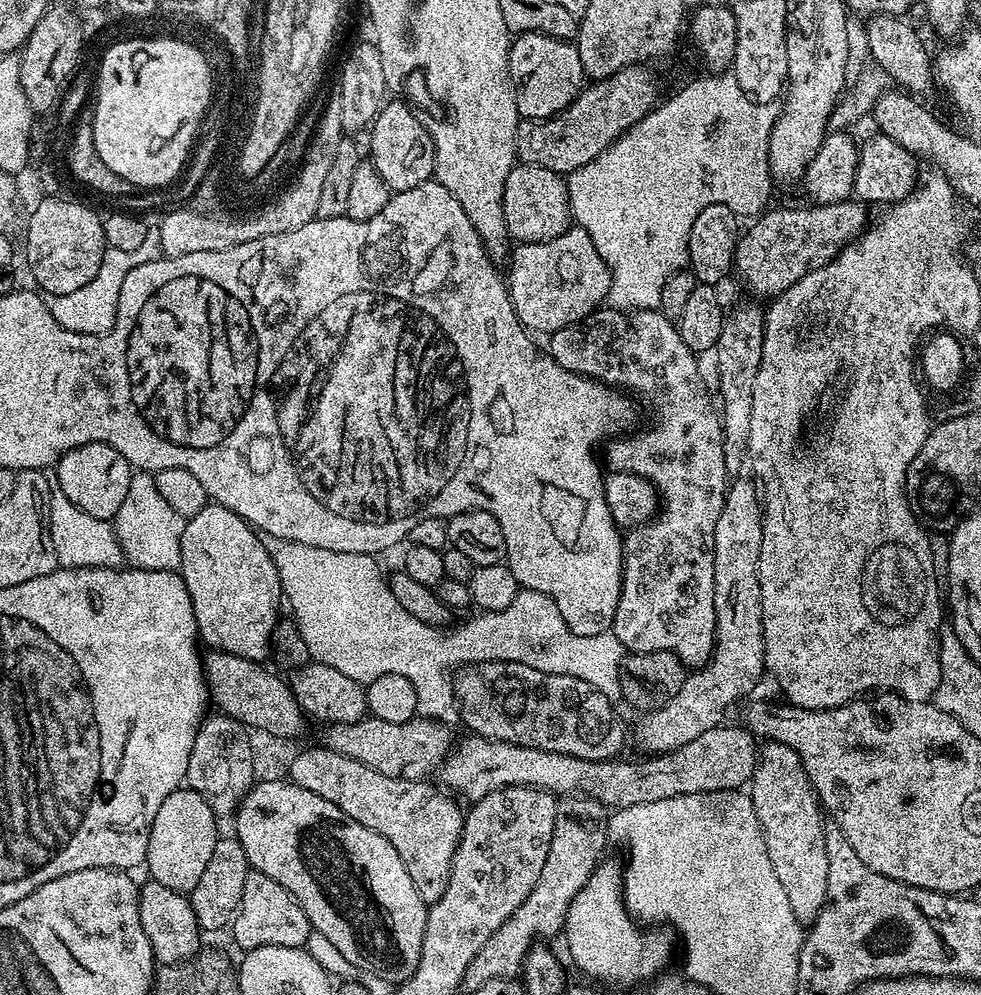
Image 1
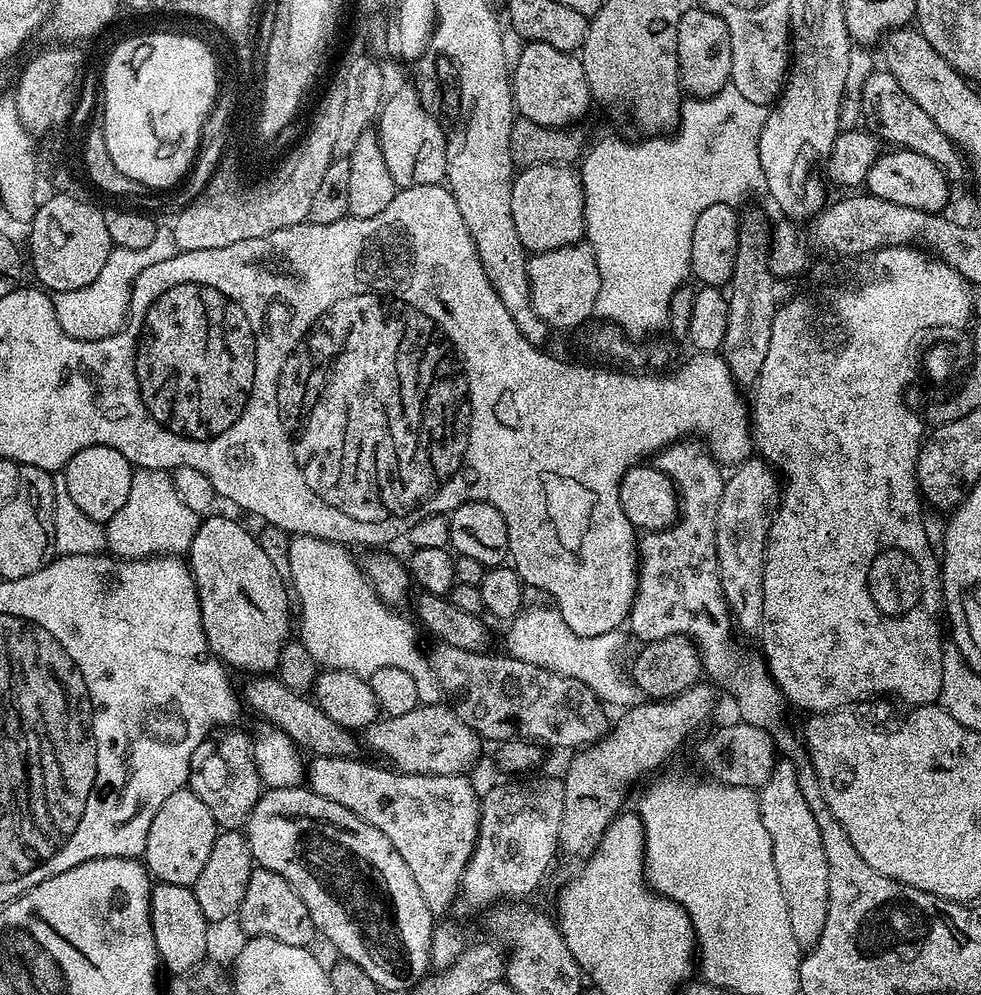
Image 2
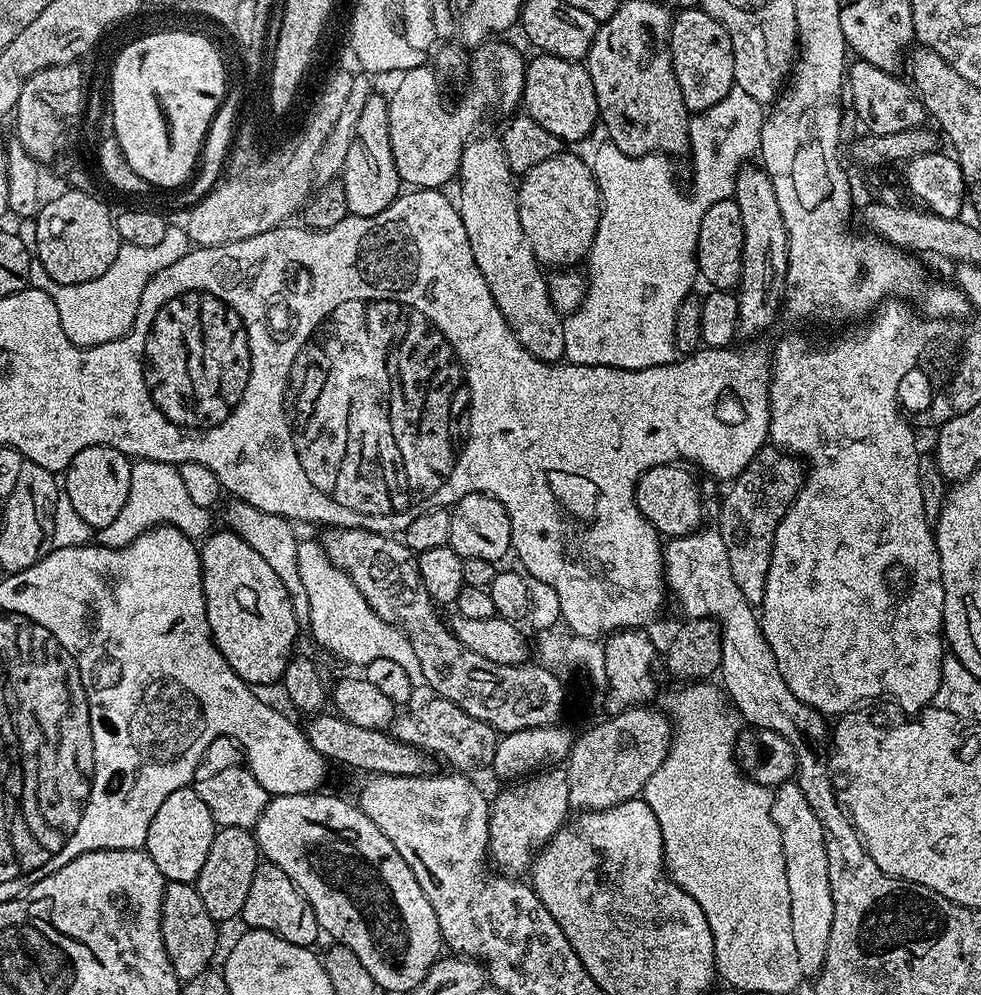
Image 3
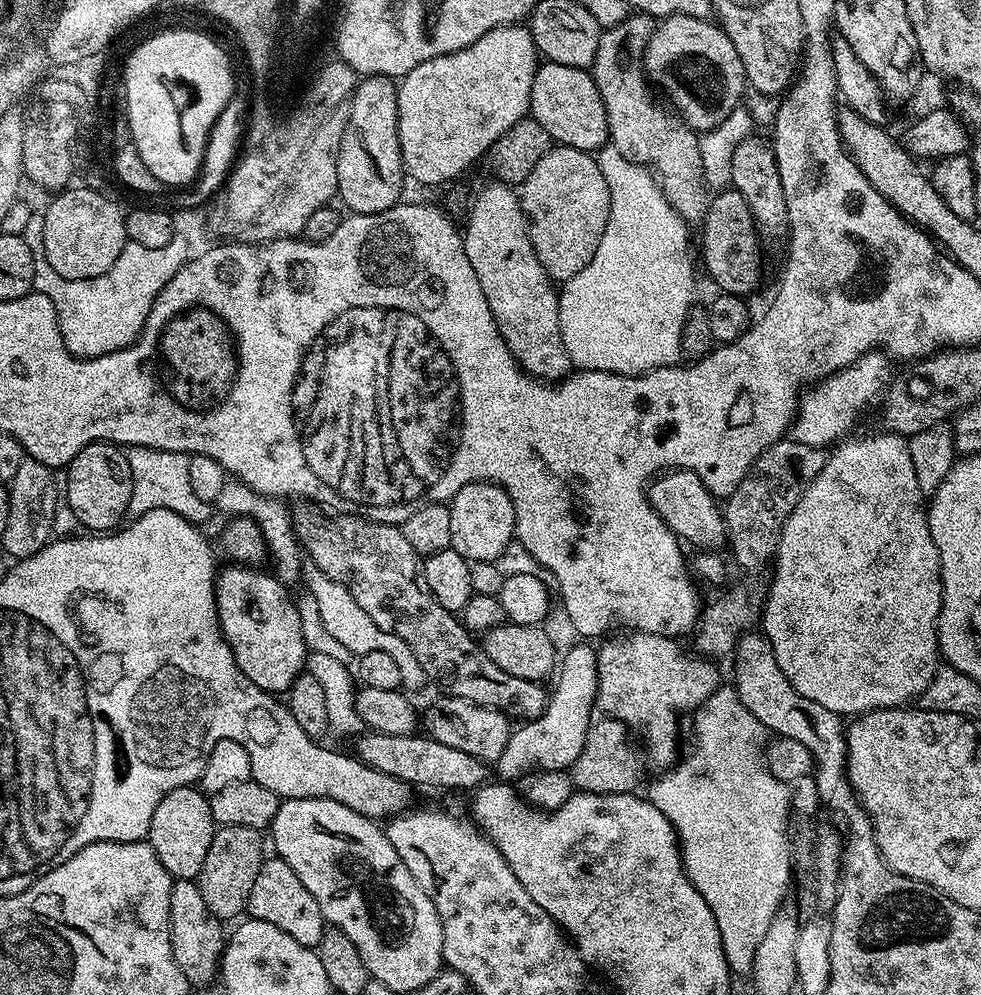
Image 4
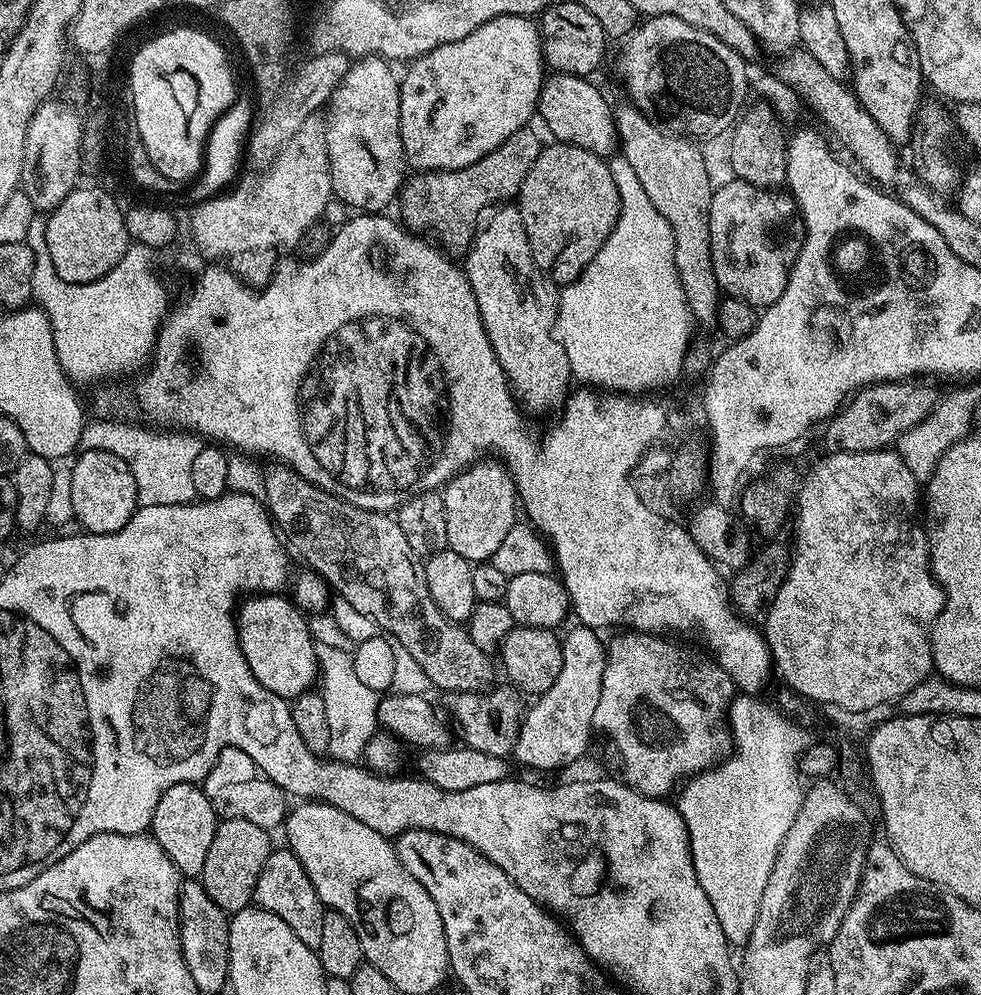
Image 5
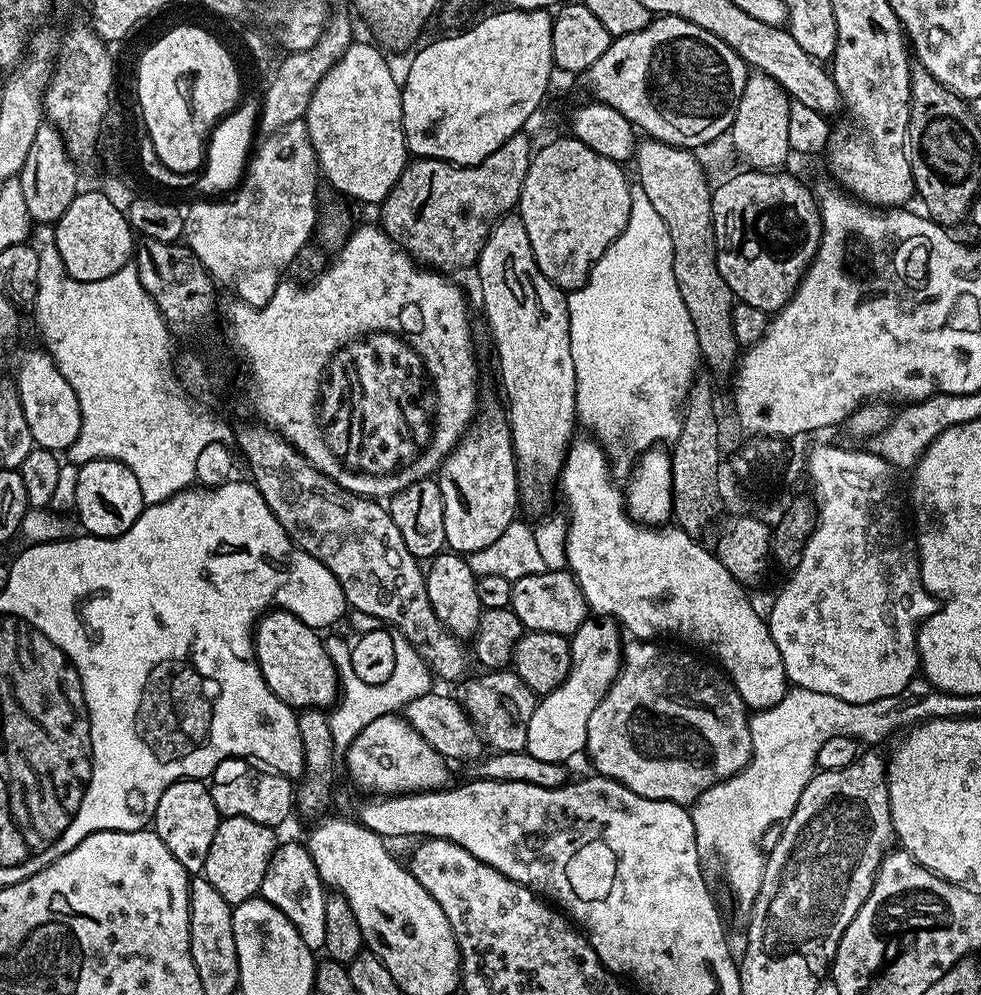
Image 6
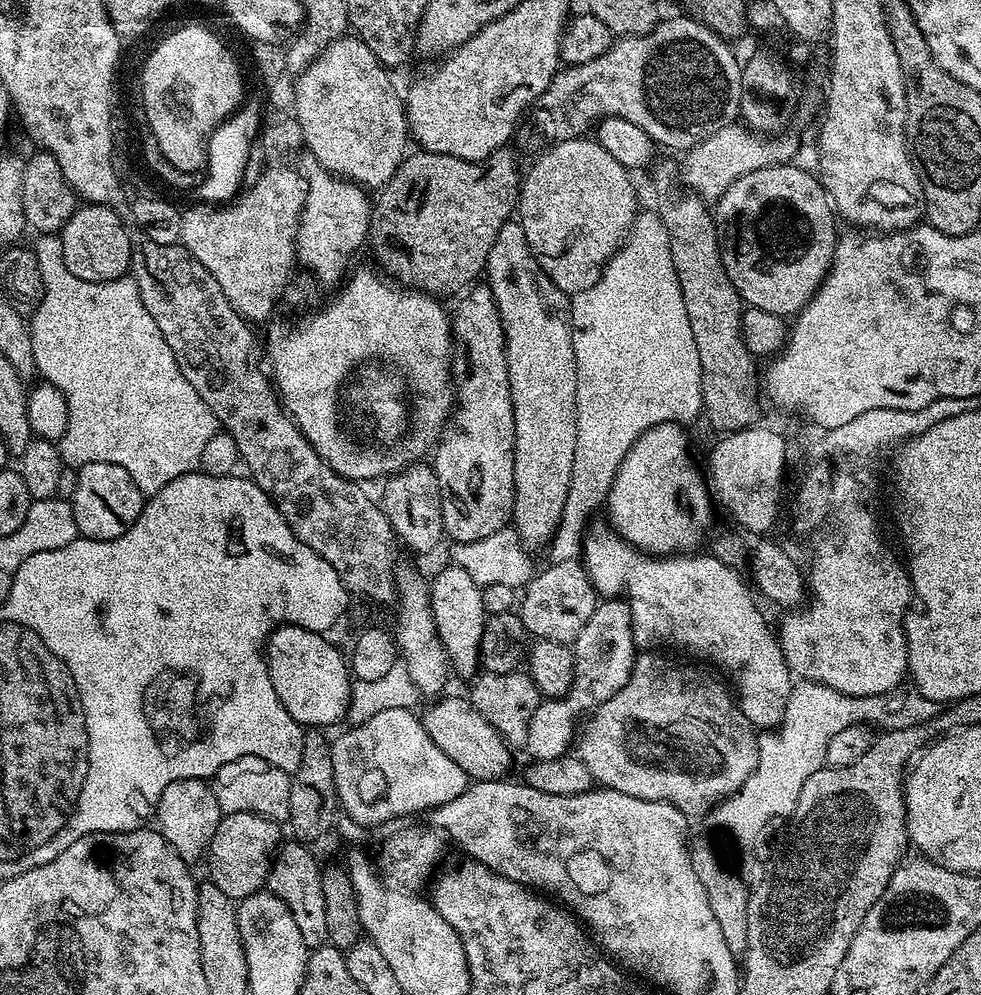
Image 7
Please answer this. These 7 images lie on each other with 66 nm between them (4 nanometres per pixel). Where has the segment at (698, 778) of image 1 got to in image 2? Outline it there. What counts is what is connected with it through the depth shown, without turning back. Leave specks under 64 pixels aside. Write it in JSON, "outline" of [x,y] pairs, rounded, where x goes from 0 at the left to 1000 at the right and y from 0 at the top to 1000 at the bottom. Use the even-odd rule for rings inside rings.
{"outline":[[[749,726],[726,736],[709,752],[709,764],[729,787],[774,794],[791,773],[793,757],[787,738],[768,728]]]}

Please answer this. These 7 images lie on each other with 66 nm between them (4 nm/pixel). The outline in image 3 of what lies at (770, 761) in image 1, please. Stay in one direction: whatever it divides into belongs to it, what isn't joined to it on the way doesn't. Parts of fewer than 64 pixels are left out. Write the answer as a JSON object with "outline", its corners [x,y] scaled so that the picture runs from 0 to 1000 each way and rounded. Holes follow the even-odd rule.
{"outline":[[[800,786],[787,796],[787,821],[797,842],[801,890],[805,890],[805,935],[809,939],[815,980],[828,983],[840,973],[842,951],[846,951],[846,931],[850,931],[850,903],[842,862],[844,843],[840,840],[838,826],[830,822],[826,806],[822,806],[810,786]]]}

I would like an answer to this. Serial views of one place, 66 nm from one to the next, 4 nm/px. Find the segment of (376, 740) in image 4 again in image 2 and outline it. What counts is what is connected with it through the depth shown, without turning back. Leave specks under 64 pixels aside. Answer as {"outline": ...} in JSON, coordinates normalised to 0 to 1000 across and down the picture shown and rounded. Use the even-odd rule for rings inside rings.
{"outline":[[[261,677],[256,680],[257,683],[250,689],[249,695],[247,691],[247,708],[250,713],[253,712],[261,720],[266,720],[270,725],[270,729],[287,734],[292,739],[302,747],[303,753],[311,754],[315,752],[318,760],[335,760],[336,762],[353,762],[354,760],[362,761],[363,744],[358,735],[349,730],[345,730],[345,726],[340,726],[340,722],[332,722],[332,718],[321,708],[313,698],[301,695],[292,690],[284,681],[277,677]]]}

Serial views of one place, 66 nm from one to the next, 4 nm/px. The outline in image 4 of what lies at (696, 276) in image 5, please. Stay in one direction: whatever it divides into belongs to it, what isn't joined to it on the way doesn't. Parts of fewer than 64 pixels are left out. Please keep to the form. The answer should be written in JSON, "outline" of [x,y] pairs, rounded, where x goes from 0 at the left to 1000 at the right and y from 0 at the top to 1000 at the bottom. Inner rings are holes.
{"outline":[[[642,14],[630,26],[617,28],[610,42],[609,56],[606,58],[601,71],[610,86],[610,94],[614,98],[614,107],[618,107],[618,123],[620,124],[620,139],[622,148],[634,155],[636,161],[645,165],[654,165],[669,179],[679,203],[687,207],[687,211],[702,223],[717,222],[722,214],[724,190],[718,181],[718,164],[714,154],[714,137],[695,118],[680,104],[669,102],[666,85],[663,83],[655,67],[650,61],[656,55],[656,49],[665,38],[667,27],[666,17],[655,14]]]}

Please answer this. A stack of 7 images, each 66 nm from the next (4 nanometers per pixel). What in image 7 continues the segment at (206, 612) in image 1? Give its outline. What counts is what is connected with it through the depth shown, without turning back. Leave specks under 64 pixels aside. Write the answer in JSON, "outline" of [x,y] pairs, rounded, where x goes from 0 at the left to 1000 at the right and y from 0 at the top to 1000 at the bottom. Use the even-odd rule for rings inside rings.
{"outline":[[[287,627],[277,632],[271,644],[271,666],[277,694],[303,729],[330,730],[326,728],[352,723],[361,683],[352,656],[347,656],[334,641],[315,631]]]}

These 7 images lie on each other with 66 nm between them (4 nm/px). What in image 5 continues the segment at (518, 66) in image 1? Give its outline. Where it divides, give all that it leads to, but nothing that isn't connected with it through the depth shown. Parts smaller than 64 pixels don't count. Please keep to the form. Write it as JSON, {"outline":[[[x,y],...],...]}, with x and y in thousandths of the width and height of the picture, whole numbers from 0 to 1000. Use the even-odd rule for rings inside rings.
{"outline":[[[575,72],[560,75],[550,88],[548,117],[555,120],[564,142],[584,145],[601,151],[601,155],[620,159],[630,149],[628,115],[625,106],[620,106],[619,98],[602,82],[602,79]]]}

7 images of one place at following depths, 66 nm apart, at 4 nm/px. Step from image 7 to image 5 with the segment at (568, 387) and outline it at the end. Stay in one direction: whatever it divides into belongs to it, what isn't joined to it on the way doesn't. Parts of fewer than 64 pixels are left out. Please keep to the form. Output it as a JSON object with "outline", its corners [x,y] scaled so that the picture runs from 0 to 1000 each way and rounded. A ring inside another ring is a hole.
{"outline":[[[507,208],[492,222],[491,231],[486,232],[485,240],[482,241],[480,249],[476,250],[476,257],[477,262],[472,262],[471,268],[477,274],[477,282],[483,291],[483,299],[487,304],[495,336],[499,340],[499,348],[504,348],[504,356],[516,376],[519,388],[522,389],[522,397],[537,413],[539,410],[542,414],[566,415],[579,401],[579,385],[584,385],[585,379],[581,364],[577,360],[577,352],[573,352],[571,340],[567,336],[569,289],[551,273],[548,263],[544,263],[544,255],[540,251],[529,208]]]}

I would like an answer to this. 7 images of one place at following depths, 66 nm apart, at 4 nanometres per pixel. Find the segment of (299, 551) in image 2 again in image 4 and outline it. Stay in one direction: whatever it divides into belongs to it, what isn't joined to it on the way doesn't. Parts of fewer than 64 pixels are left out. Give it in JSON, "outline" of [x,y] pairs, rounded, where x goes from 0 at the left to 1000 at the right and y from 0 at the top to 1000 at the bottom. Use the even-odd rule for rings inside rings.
{"outline":[[[317,565],[309,568],[308,583],[312,588],[312,594],[324,603],[329,628],[332,629],[338,641],[345,641],[353,652],[362,655],[366,660],[373,658],[375,654],[392,654],[406,667],[409,686],[414,683],[425,683],[429,688],[433,686],[434,680],[430,669],[426,669],[426,661],[422,661],[418,649],[414,649],[414,645],[410,645],[410,641],[406,641],[401,635],[381,629],[377,617],[373,617],[373,613],[369,613],[369,609],[365,609],[365,605],[357,601],[357,593],[353,593],[353,589],[332,581],[332,577],[328,577],[328,573],[324,573]],[[412,659],[416,659],[416,663],[412,663]]]}

